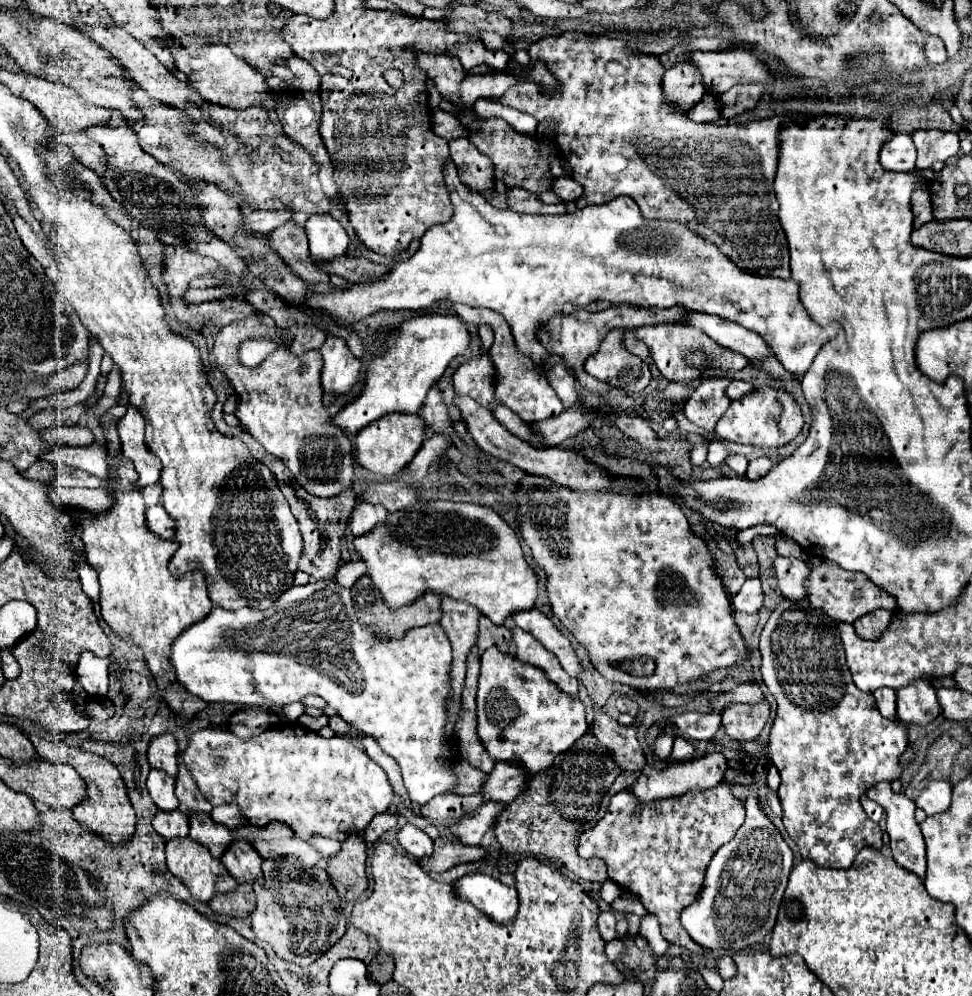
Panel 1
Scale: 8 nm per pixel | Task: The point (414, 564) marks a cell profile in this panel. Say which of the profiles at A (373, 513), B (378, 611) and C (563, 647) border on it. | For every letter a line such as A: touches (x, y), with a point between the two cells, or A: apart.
A: touches (375, 527)
B: touches (399, 607)
C: touches (522, 610)

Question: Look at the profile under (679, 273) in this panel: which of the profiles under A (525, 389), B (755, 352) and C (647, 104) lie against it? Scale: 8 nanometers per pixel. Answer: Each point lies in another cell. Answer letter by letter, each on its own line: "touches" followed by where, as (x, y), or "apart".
A: touches (507, 326)
B: touches (738, 323)
C: touches (690, 231)

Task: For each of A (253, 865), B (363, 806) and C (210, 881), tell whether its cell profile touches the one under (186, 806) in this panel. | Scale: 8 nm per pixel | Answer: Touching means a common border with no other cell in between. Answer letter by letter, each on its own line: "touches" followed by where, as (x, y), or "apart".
A: apart
B: touches (197, 785)
C: apart

